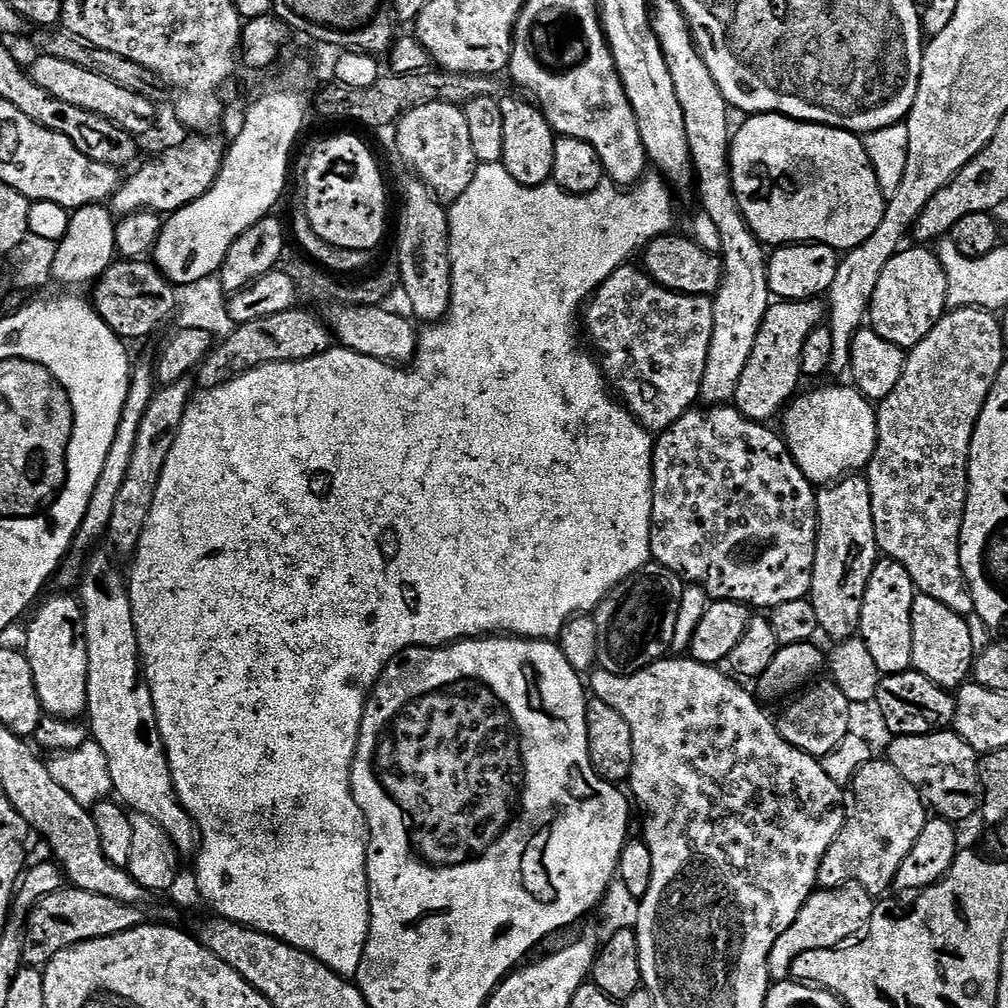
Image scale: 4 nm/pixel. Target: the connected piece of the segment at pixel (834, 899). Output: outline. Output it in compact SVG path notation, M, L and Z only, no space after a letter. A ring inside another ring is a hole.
M844 884L840 888L826 888L813 892L802 906L798 918L794 918L790 930L786 930L786 934L782 934L778 942L774 942L774 950L770 952L768 959L769 977L776 982L787 980L792 971L794 958L798 958L798 954L806 954L806 950L839 948L867 933L868 923L872 921L873 907L873 893L860 884Z

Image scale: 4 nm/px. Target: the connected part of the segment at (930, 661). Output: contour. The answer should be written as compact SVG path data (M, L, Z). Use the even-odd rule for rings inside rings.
M917 595L910 614L914 634L912 668L940 688L959 689L971 677L974 657L978 652L978 648L972 645L972 628L968 623L965 617L950 610L950 606L942 606L938 598Z

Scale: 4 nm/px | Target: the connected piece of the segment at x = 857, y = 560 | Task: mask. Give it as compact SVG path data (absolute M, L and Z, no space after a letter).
M853 474L836 481L835 484L821 487L814 496L814 551L810 599L814 606L814 614L818 614L820 632L828 635L832 642L851 640L859 633L862 602L866 586L872 580L872 571L877 559L874 514L867 479L863 475Z

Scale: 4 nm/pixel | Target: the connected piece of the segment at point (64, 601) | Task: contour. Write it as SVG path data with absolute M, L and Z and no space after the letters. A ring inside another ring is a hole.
M60 594L53 600L48 600L40 609L35 609L36 617L28 628L28 648L26 655L30 662L30 670L34 670L34 686L38 690L40 707L49 717L57 720L75 721L83 717L88 710L88 671L90 658L88 657L88 643L84 629L84 610L75 595Z

